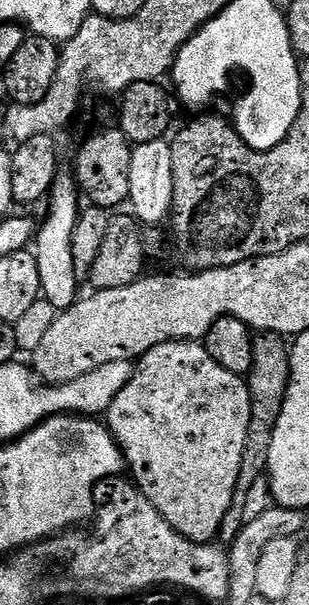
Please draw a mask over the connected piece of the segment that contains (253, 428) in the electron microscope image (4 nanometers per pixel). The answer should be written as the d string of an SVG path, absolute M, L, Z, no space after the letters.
M258 331L253 337L253 353L251 354L251 370L247 377L251 394L251 426L247 426L247 446L243 446L243 466L239 470L239 482L233 495L231 506L221 523L220 539L231 542L241 532L245 524L243 508L247 501L248 490L256 479L264 477L269 467L269 451L275 426L279 422L279 414L283 410L283 402L289 385L289 353L290 345L286 337L277 332Z

